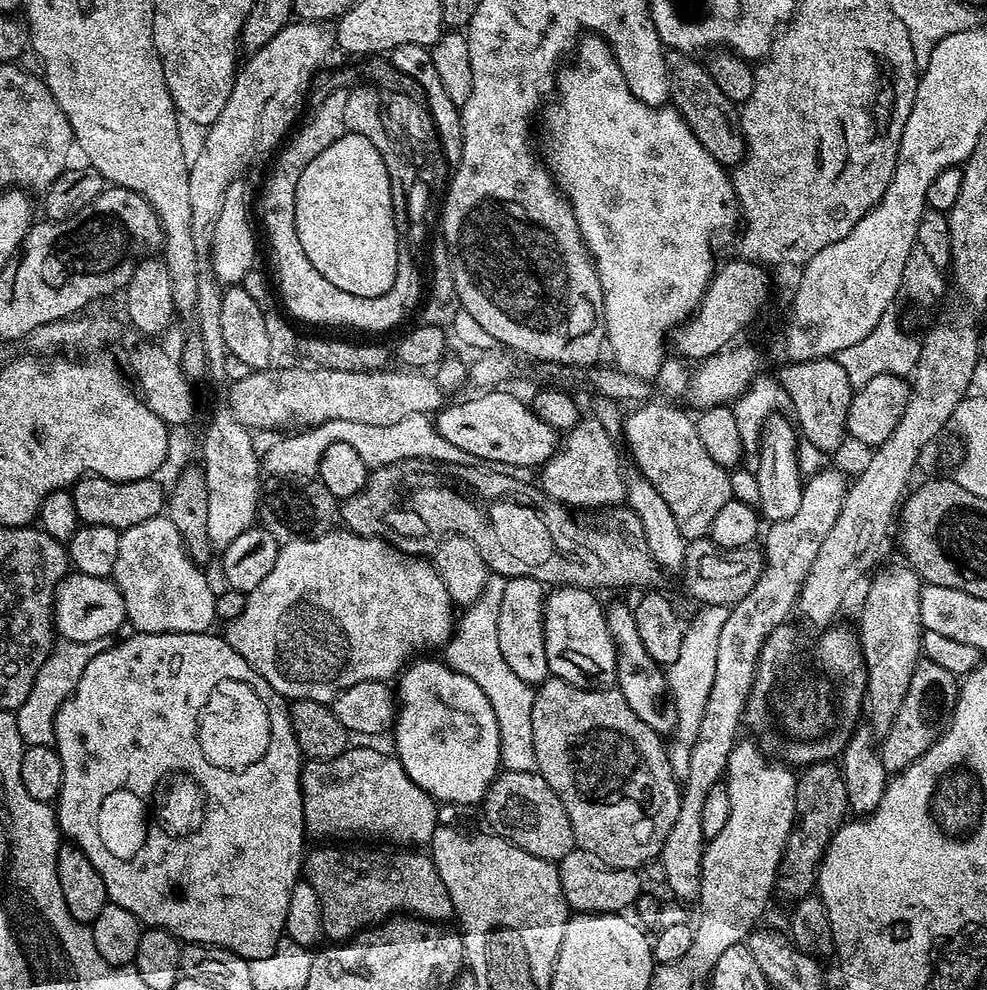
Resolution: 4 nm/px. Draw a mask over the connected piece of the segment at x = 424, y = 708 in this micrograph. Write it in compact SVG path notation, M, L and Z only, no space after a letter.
M424 658L413 659L398 677L400 692L398 688L398 707L394 721L394 756L400 760L409 778L428 792L435 801L479 805L502 768L498 718L494 718L490 698L482 694L482 686L478 686L474 678L466 678L466 674L456 672L444 663L443 659L420 659Z

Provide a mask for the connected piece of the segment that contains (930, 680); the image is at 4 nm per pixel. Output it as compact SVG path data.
M923 658L916 663L914 674L910 674L906 698L902 698L902 706L898 706L898 714L890 730L878 744L880 761L888 773L895 774L910 766L919 756L926 754L926 750L935 740L939 740L940 733L946 727L946 721L956 707L958 693L960 693L958 678L950 674L950 670Z

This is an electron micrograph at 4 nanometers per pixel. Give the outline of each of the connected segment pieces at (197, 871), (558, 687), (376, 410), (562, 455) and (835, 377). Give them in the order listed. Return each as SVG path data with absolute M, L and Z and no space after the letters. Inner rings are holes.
M211 631L141 632L131 635L126 637L121 644L120 641L113 643L110 650L90 658L86 670L82 670L82 678L78 678L78 686L56 715L54 747L62 762L62 786L60 795L54 801L56 823L61 833L80 848L82 854L86 854L86 858L90 858L94 870L98 870L98 874L102 874L102 882L106 882L109 901L122 906L122 910L130 910L130 914L134 914L140 919L141 925L165 928L173 936L190 944L213 944L219 948L225 948L249 962L272 956L280 947L282 937L285 935L284 927L286 926L286 910L290 906L290 890L294 890L297 880L301 879L302 865L306 855L306 847L304 848L306 833L304 831L304 811L302 810L302 790L300 789L302 755L298 739L295 738L294 730L291 728L289 705L286 703L285 697L279 696L274 690L274 686L270 686L270 682L266 682L266 678L262 678L262 674L258 674L258 670L254 670L254 666L250 666L250 662L246 662L246 658L242 658L242 654L238 654L238 650L234 650L234 646L230 646L223 635L212 636ZM222 676L234 676L234 678L244 678L248 682L254 682L252 690L254 690L256 698L260 700L260 704L272 704L272 708L274 708L272 718L268 720L268 742L264 746L264 752L260 754L260 758L254 760L252 768L246 770L244 776L238 776L238 768L226 768L226 762L222 762L222 758L226 758L226 756L222 752L218 756L218 752L216 752L218 750L216 744L220 740L214 740L214 736L210 736L208 732L204 732L204 736L194 736L196 730L200 730L200 726L206 726L206 722L198 724L200 716L194 716L194 714L204 704L204 700L208 696L208 688ZM173 774L183 774L187 779L196 781L201 790L217 788L222 795L228 796L228 824L205 822L196 832L183 838L173 838L166 834L165 829L161 827L160 820L150 815L149 801L153 799L154 793L161 787L162 782L167 781Z
M549 678L543 680L535 689L534 698L534 758L536 759L536 772L542 779L549 783L550 789L561 799L562 806L565 807L566 815L570 818L570 826L573 827L573 838L575 847L589 852L598 857L603 864L610 868L631 868L633 870L643 869L643 864L648 864L657 859L666 842L666 836L670 834L670 826L674 826L674 818L678 818L680 809L681 785L678 783L678 776L672 773L672 764L668 761L668 752L664 749L661 733L650 730L634 710L630 710L626 698L622 698L620 689L615 686L581 686L571 684L565 680Z
M269 366L252 371L246 378L231 381L232 389L228 392L226 403L232 408L238 422L249 430L303 430L335 420L366 423L369 426L391 426L410 414L435 414L446 404L446 394L424 370L351 372L306 367Z
M584 418L563 437L562 443L539 469L539 487L558 504L569 509L604 508L616 506L625 499L625 473L620 473L620 456L616 453L617 441L602 427L596 418Z
M836 358L788 362L783 366L778 379L787 403L792 403L796 411L799 435L825 454L838 451L848 436L848 411L854 391L845 370Z

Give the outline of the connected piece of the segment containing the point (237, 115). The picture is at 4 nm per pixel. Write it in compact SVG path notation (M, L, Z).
M297 19L282 30L278 30L278 34L274 34L274 38L266 42L266 46L251 53L245 64L243 61L242 67L237 71L234 86L230 90L230 98L226 98L226 106L222 106L222 114L218 114L218 118L207 129L208 137L204 140L204 149L197 154L196 160L194 156L188 170L192 211L190 226L194 234L197 256L204 258L212 251L214 226L218 222L218 214L222 214L222 202L226 198L226 190L230 190L232 183L245 175L243 172L263 152L270 151L272 147L275 149L285 139L284 131L295 122L300 107L306 104L313 77L321 71L320 63L331 54L332 48L334 52L336 47L336 30L331 23Z

